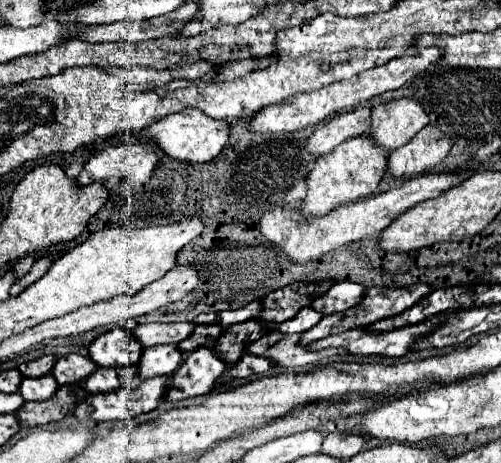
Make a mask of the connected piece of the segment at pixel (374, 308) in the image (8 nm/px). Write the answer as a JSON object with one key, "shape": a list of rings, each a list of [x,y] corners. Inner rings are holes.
{"shape":[[[415,284],[415,286],[407,286],[407,288],[377,288],[377,286],[365,288],[365,294],[363,294],[363,300],[359,302],[359,306],[353,306],[351,310],[343,310],[343,314],[329,314],[327,318],[321,318],[319,324],[315,324],[311,330],[301,334],[299,344],[307,346],[307,344],[311,344],[311,342],[315,342],[319,338],[325,338],[329,334],[341,334],[345,330],[369,326],[369,324],[373,324],[377,320],[383,320],[383,318],[389,318],[389,316],[397,316],[397,314],[409,310],[411,306],[415,306],[429,292],[431,292],[431,288],[425,286],[425,284]]]}

